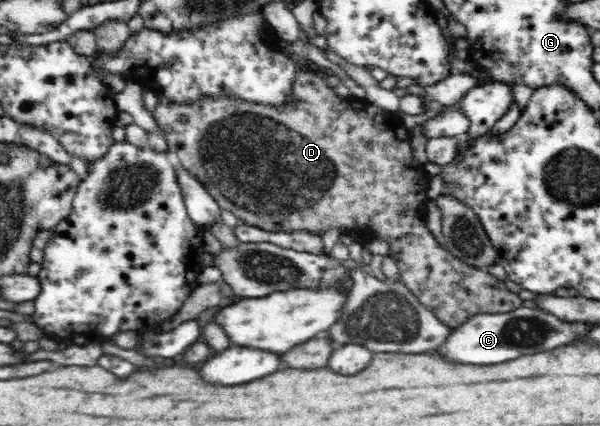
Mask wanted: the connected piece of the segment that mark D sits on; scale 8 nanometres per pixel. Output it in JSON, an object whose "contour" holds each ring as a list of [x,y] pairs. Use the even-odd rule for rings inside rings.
{"contour":[[[300,70],[300,72],[295,72],[295,77],[291,82],[291,92],[285,98],[284,104],[280,104],[280,107],[266,103],[254,103],[254,101],[228,95],[227,92],[220,92],[218,96],[200,96],[200,100],[196,100],[195,103],[176,103],[176,100],[170,100],[167,96],[160,96],[152,113],[157,127],[163,133],[167,146],[170,146],[169,150],[176,150],[174,154],[178,154],[178,158],[180,158],[178,162],[184,164],[184,169],[215,198],[221,209],[230,211],[244,223],[270,232],[308,231],[322,234],[331,228],[346,228],[351,234],[360,232],[360,234],[368,234],[374,240],[382,238],[390,245],[390,255],[397,264],[400,277],[396,280],[400,280],[405,287],[408,287],[416,295],[416,298],[438,317],[438,320],[452,328],[462,324],[468,317],[476,316],[476,314],[505,314],[524,306],[518,293],[511,292],[504,285],[504,280],[499,280],[483,268],[470,266],[454,256],[448,249],[440,248],[438,240],[426,228],[425,216],[430,199],[424,192],[426,192],[429,183],[428,180],[424,180],[426,172],[423,164],[419,163],[412,155],[412,149],[409,147],[411,134],[400,121],[397,111],[384,110],[374,103],[360,98],[353,98],[352,100],[340,98],[338,94],[334,94],[334,90],[328,90],[328,84],[322,78],[318,78],[318,74]]]}

